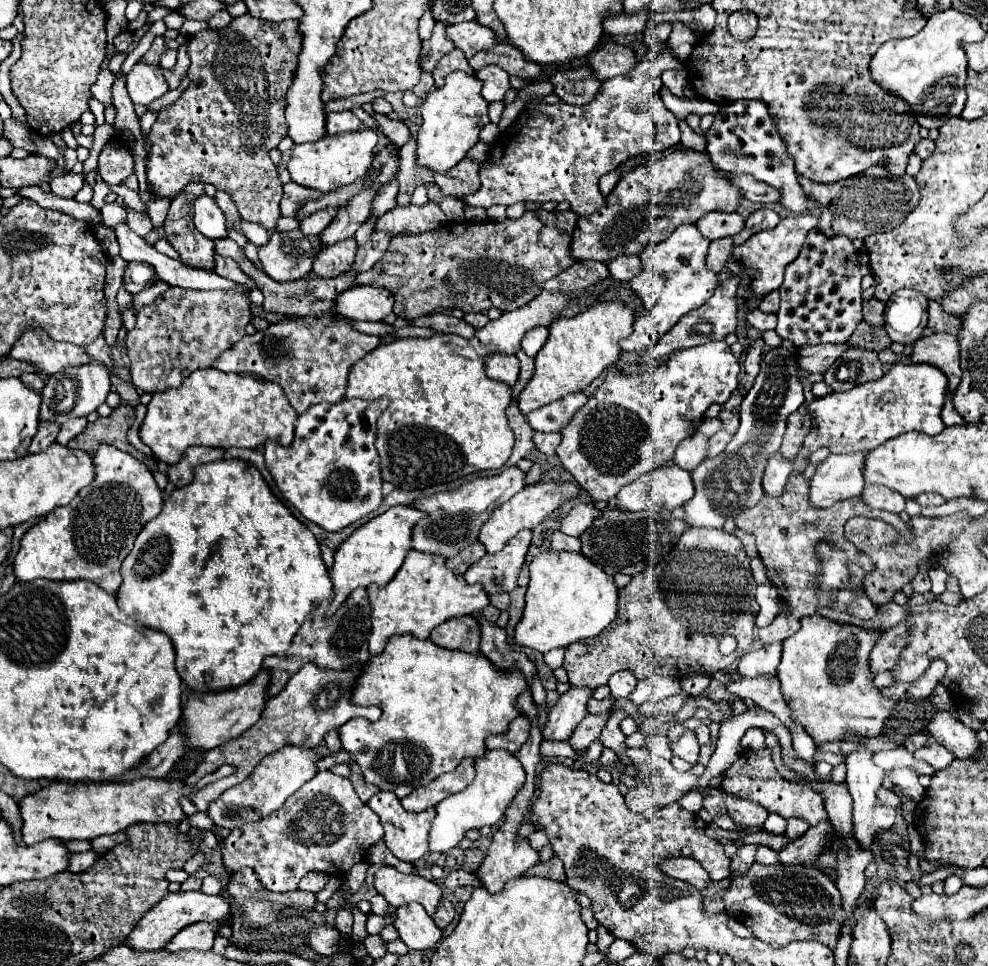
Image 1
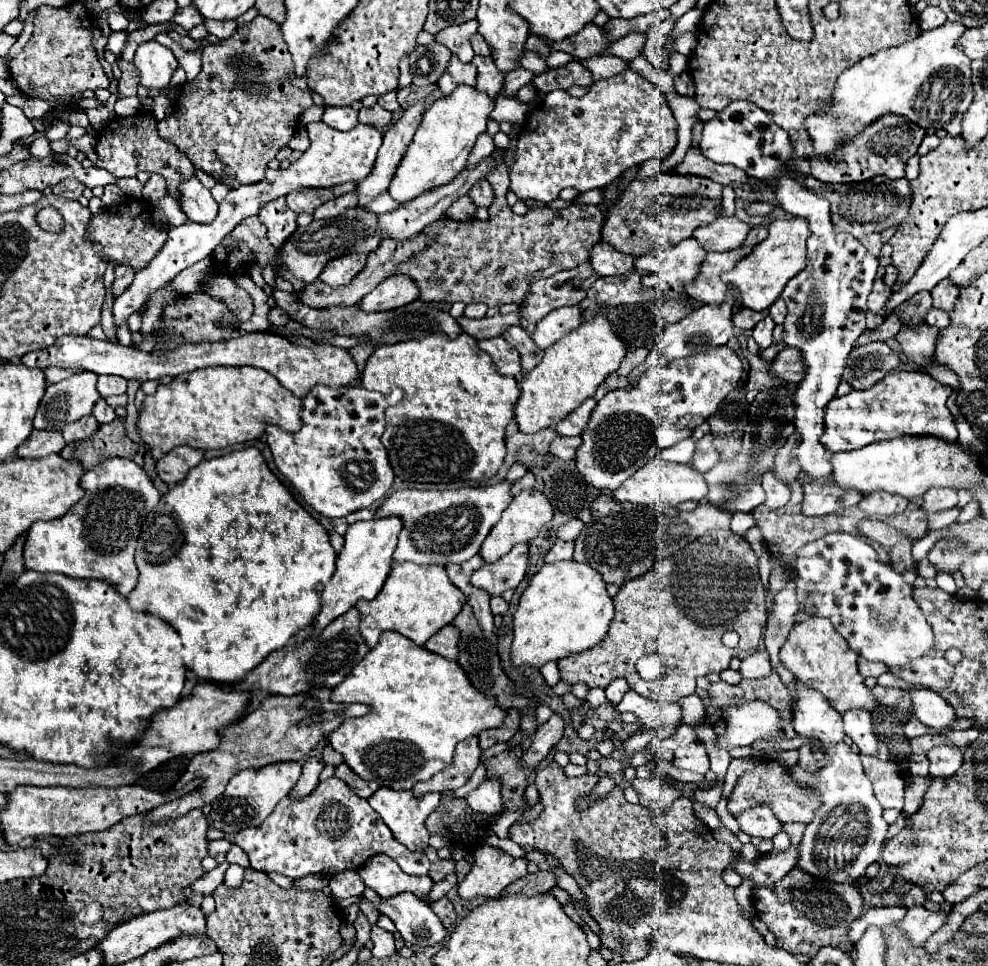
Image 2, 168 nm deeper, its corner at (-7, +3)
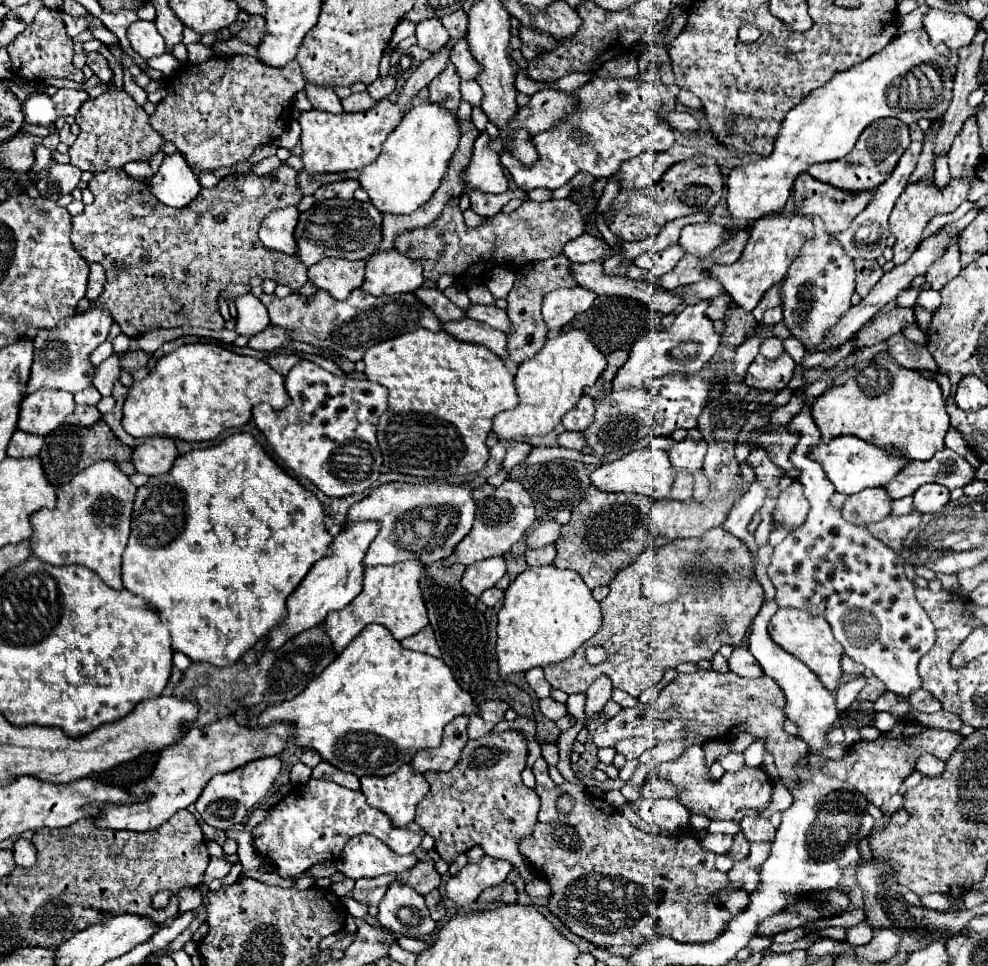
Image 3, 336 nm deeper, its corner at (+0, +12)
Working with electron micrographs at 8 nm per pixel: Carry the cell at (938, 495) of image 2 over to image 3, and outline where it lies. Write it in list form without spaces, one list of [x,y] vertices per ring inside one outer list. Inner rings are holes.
[[[925,484],[913,494],[915,508],[923,514],[935,514],[949,502],[949,490],[941,484]]]

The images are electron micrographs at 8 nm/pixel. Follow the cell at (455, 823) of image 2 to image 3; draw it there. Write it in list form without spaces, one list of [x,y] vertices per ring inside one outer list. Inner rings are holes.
[[[507,730],[501,734],[485,734],[483,738],[469,740],[465,752],[461,756],[461,764],[453,768],[453,772],[425,772],[425,780],[429,782],[429,794],[417,804],[415,822],[425,830],[425,834],[435,838],[435,850],[447,862],[453,862],[457,854],[467,852],[473,846],[481,846],[487,856],[495,856],[501,860],[509,860],[513,866],[519,868],[519,874],[525,883],[537,879],[537,874],[529,862],[521,856],[517,848],[517,840],[533,832],[539,814],[539,796],[529,790],[521,782],[521,772],[525,770],[527,762],[527,738],[523,732]]]

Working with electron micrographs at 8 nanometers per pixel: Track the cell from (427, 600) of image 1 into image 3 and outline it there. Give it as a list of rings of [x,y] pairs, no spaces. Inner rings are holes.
[[[407,560],[407,562],[397,562],[393,566],[367,568],[361,596],[357,596],[353,604],[347,604],[345,608],[331,612],[325,620],[327,634],[333,640],[333,648],[341,652],[367,624],[373,624],[373,622],[387,626],[393,638],[397,640],[403,640],[423,630],[429,624],[427,606],[425,606],[425,598],[421,590],[421,580],[425,576],[427,576],[427,570],[421,560]]]

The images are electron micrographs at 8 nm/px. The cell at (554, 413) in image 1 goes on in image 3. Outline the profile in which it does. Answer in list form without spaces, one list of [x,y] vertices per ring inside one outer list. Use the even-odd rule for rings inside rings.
[[[583,394],[579,398],[579,402],[561,418],[561,424],[563,424],[565,430],[583,432],[593,422],[593,412],[595,412],[593,398],[587,396],[587,394]]]

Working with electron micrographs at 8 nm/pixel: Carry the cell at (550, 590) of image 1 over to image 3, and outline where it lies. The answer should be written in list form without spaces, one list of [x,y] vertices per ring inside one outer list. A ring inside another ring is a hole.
[[[547,564],[527,568],[511,582],[497,620],[495,650],[499,674],[507,676],[511,672],[527,672],[533,666],[545,668],[547,664],[569,658],[595,636],[601,626],[601,610],[579,572]]]

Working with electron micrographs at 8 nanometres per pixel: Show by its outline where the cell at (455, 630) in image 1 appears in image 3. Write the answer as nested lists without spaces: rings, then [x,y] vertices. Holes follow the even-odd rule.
[[[425,626],[421,632],[401,640],[401,644],[409,650],[417,650],[417,652],[425,652],[425,654],[431,654],[431,656],[441,656],[441,650],[437,646],[437,640],[435,640],[435,632],[431,626]]]

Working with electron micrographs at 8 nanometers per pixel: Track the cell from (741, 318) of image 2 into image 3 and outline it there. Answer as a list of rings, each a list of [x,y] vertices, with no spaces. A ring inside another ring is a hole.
[[[721,294],[721,296],[717,296],[717,298],[711,300],[711,304],[709,304],[709,308],[707,308],[705,314],[711,320],[723,320],[725,314],[727,314],[727,310],[731,308],[731,304],[733,304],[733,300],[729,298],[729,294]]]

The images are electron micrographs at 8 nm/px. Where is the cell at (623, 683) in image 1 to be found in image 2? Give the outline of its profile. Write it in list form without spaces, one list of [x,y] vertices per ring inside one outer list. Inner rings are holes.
[[[616,679],[616,681],[612,681],[612,683],[604,689],[604,691],[606,691],[606,701],[618,705],[620,699],[624,697],[624,693],[626,693],[628,689],[630,689],[630,687],[628,687],[626,679]]]

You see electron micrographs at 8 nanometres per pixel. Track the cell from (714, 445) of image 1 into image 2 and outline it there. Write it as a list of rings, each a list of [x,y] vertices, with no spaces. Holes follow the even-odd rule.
[[[708,433],[704,435],[698,443],[696,443],[696,451],[694,451],[694,461],[692,467],[698,473],[706,473],[708,469],[712,469],[718,463],[718,451],[714,449],[714,437]]]

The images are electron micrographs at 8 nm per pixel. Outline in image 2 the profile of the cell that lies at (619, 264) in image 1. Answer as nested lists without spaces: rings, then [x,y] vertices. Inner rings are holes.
[[[600,241],[596,247],[592,247],[590,253],[590,265],[594,269],[594,273],[598,273],[600,277],[610,277],[610,275],[624,275],[626,271],[632,269],[632,257],[624,255],[616,249],[612,249],[612,245]]]

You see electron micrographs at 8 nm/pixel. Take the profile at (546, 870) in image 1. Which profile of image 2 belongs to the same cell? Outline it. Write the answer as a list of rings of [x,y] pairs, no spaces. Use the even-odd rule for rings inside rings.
[[[538,871],[536,875],[526,875],[518,881],[514,881],[512,885],[508,885],[508,889],[502,895],[514,895],[514,893],[524,893],[524,895],[536,895],[536,893],[544,893],[550,887],[556,885],[556,879],[552,873],[548,871]]]

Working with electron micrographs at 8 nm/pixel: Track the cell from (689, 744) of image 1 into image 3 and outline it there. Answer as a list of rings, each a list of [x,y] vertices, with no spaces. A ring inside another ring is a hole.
[[[689,746],[685,752],[667,764],[661,764],[659,776],[671,780],[685,792],[679,792],[677,800],[689,810],[705,814],[711,820],[733,820],[737,810],[765,810],[771,804],[773,784],[760,767],[749,768],[743,766],[739,772],[725,772],[719,782],[709,780],[707,768],[705,768],[705,754],[701,746]]]

